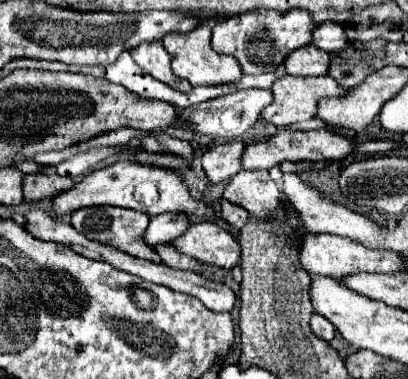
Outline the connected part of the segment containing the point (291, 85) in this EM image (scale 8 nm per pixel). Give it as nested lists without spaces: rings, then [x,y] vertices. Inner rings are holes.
[[[285,75],[275,79],[275,83],[271,85],[271,93],[273,93],[273,101],[261,111],[263,119],[267,119],[269,123],[277,125],[277,127],[287,127],[291,123],[297,121],[307,121],[315,117],[315,109],[317,109],[317,101],[321,97],[337,97],[337,95],[345,95],[347,89],[339,87],[335,83],[333,77],[329,75],[319,75],[319,77],[293,77],[293,75]]]

